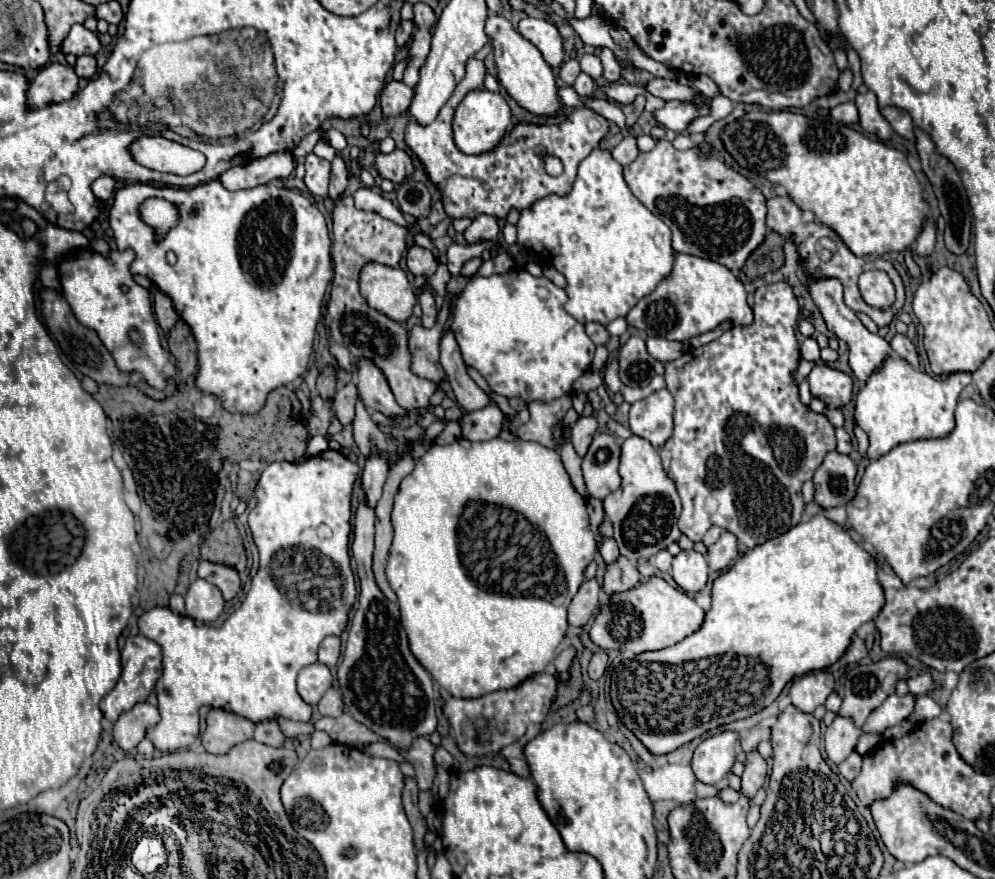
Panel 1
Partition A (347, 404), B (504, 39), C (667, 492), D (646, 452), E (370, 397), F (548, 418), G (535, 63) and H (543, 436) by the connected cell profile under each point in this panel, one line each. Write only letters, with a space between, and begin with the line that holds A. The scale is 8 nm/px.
A
B G
C D
E
F H

